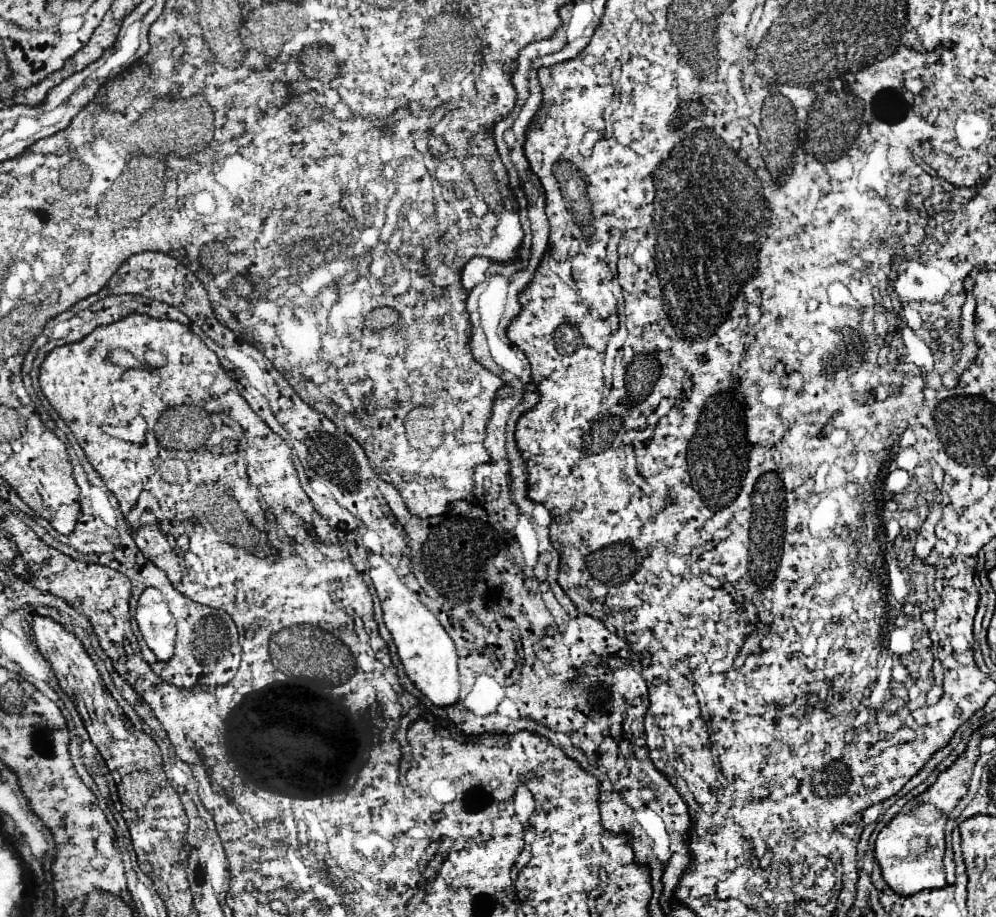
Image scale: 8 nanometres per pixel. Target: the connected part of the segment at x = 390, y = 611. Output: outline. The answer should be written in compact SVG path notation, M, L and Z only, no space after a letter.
M377 554L369 556L369 576L381 600L383 620L397 646L399 660L409 676L409 680L437 706L447 708L459 700L459 672L457 672L457 652L449 634L443 630L439 620L421 604L419 596L407 588L389 562Z

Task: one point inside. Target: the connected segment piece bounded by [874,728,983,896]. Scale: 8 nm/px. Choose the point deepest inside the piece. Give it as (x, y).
(910, 849)

